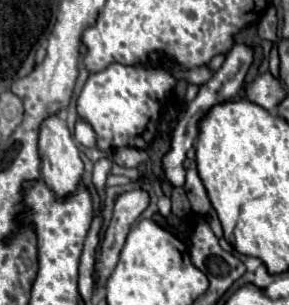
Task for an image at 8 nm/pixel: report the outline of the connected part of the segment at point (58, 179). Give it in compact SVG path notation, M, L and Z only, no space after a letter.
M50 116L42 124L40 158L42 180L56 194L58 200L64 200L78 190L84 166L76 142L58 116Z

